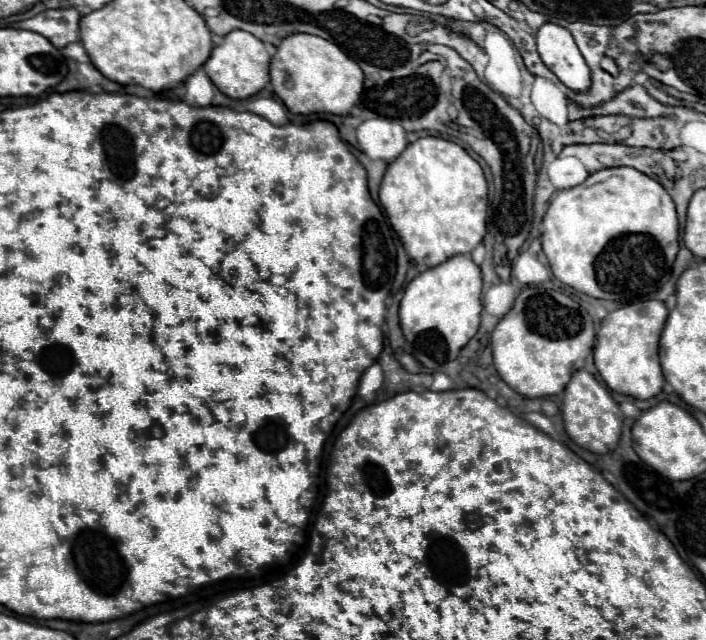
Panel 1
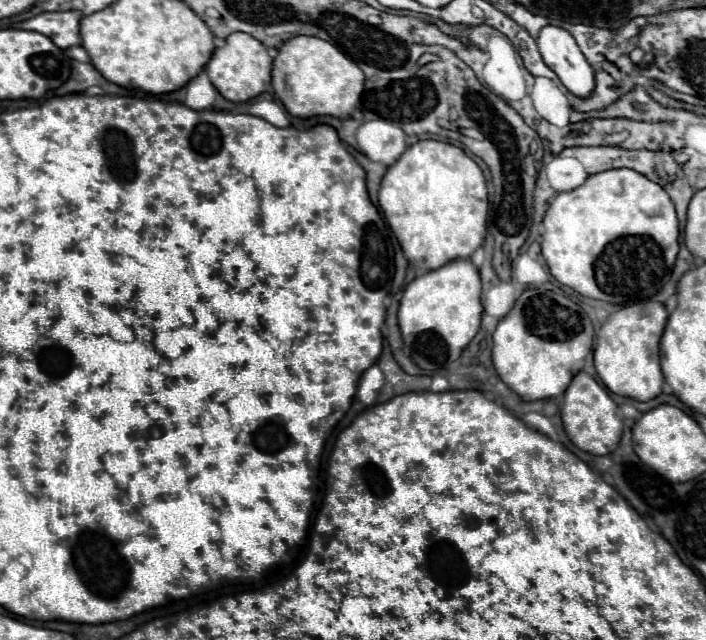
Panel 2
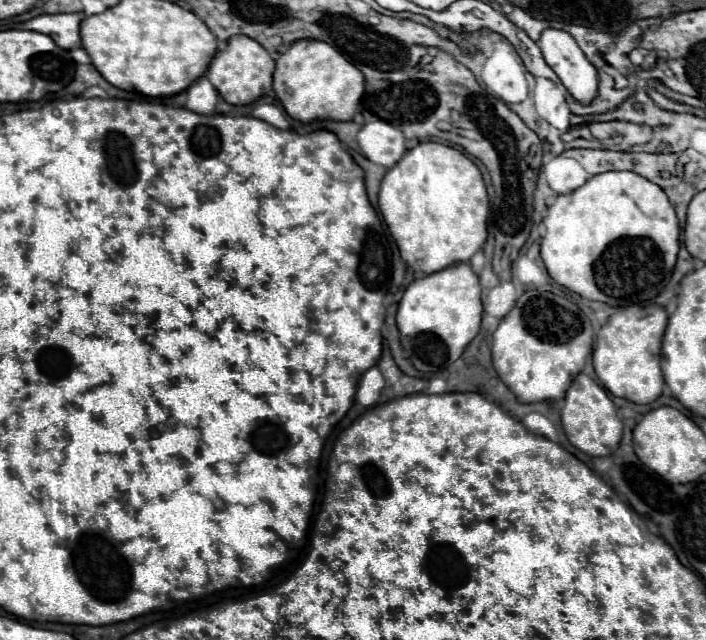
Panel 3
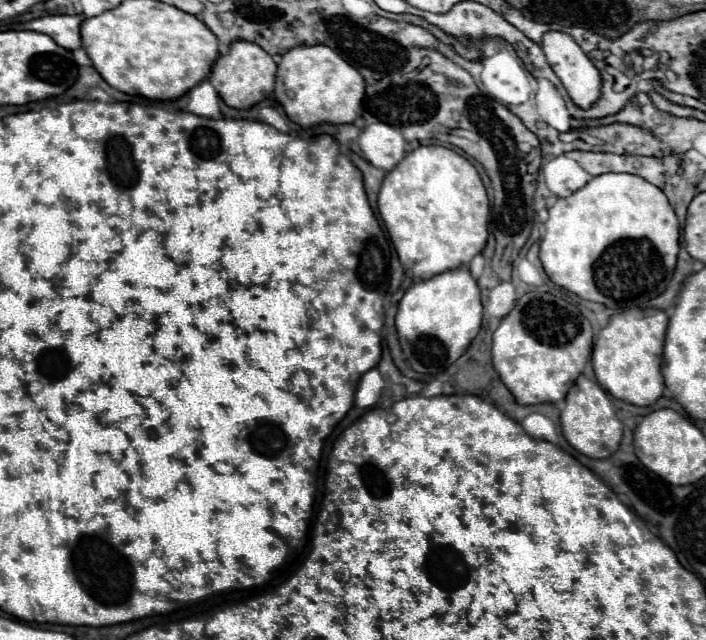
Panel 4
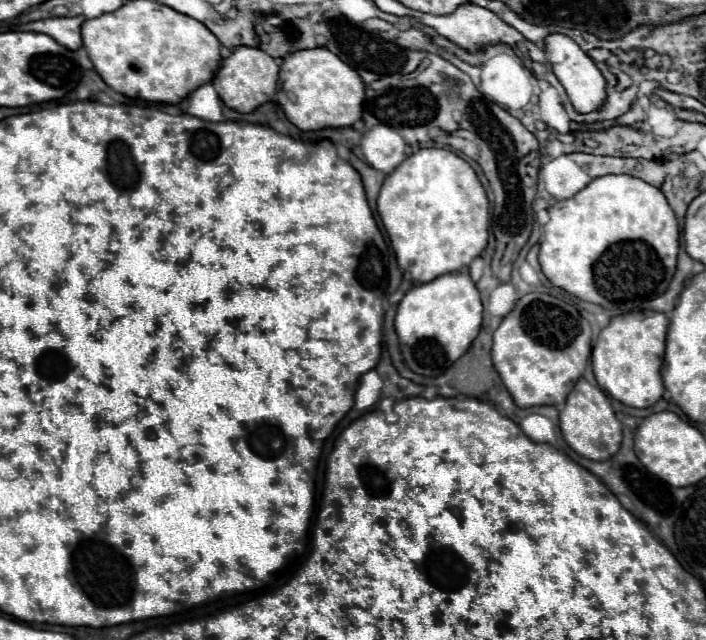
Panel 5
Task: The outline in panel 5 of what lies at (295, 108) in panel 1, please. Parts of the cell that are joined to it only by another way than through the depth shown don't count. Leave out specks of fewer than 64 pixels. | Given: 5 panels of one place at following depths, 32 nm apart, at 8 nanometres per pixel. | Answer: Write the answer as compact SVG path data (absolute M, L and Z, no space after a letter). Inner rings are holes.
M328 48L298 50L282 58L280 86L276 92L276 102L282 106L286 118L300 130L320 130L320 128L342 128L352 126L363 114L365 85L360 74L342 62Z

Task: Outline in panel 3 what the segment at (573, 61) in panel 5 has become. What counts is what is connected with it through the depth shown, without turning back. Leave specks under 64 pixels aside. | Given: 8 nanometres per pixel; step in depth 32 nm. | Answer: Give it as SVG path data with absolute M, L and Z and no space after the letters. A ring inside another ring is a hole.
M546 28L540 34L538 46L546 64L556 72L564 88L582 104L592 100L598 92L598 72L586 60L576 40L558 28Z

